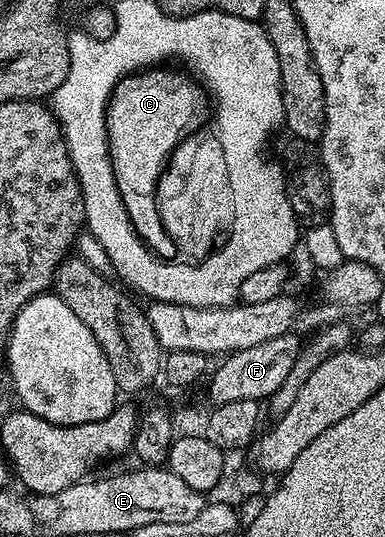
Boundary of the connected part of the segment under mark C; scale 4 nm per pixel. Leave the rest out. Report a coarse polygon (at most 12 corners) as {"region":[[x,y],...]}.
{"region":[[159,65],[107,103],[117,193],[140,241],[174,260],[157,185],[200,122],[204,88]]}

